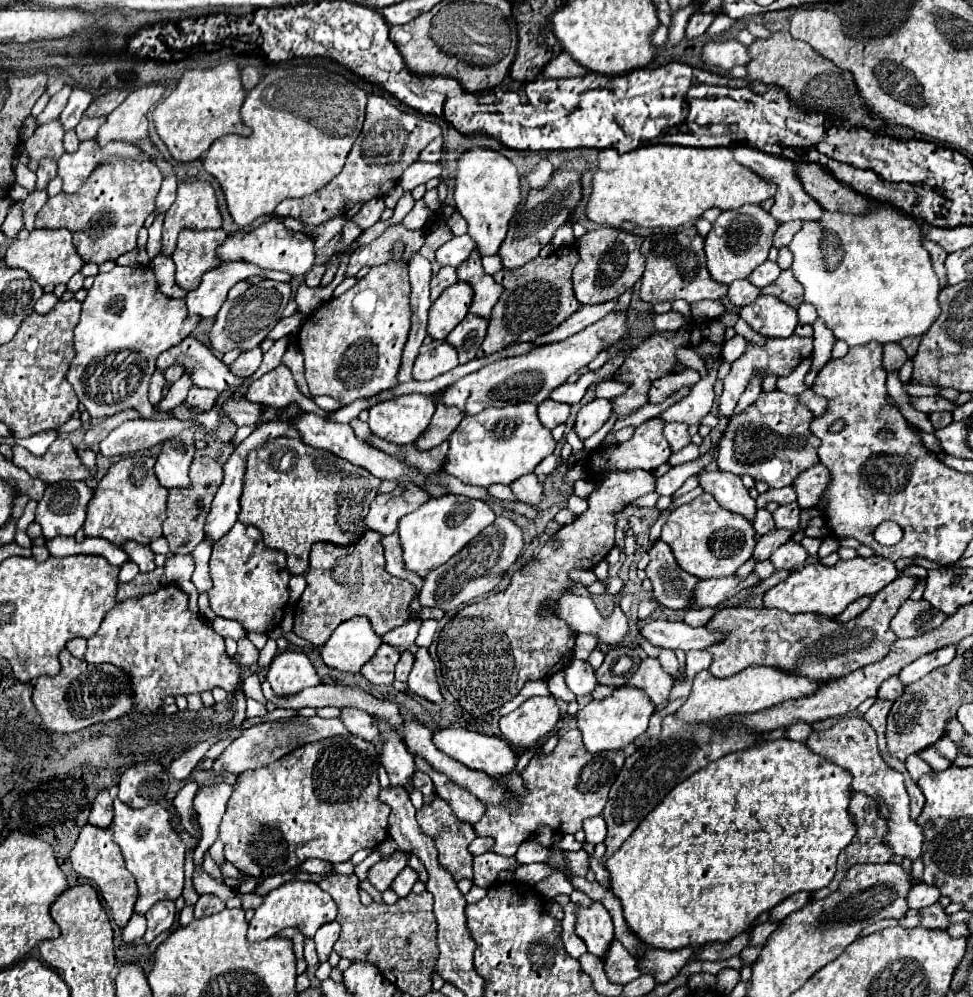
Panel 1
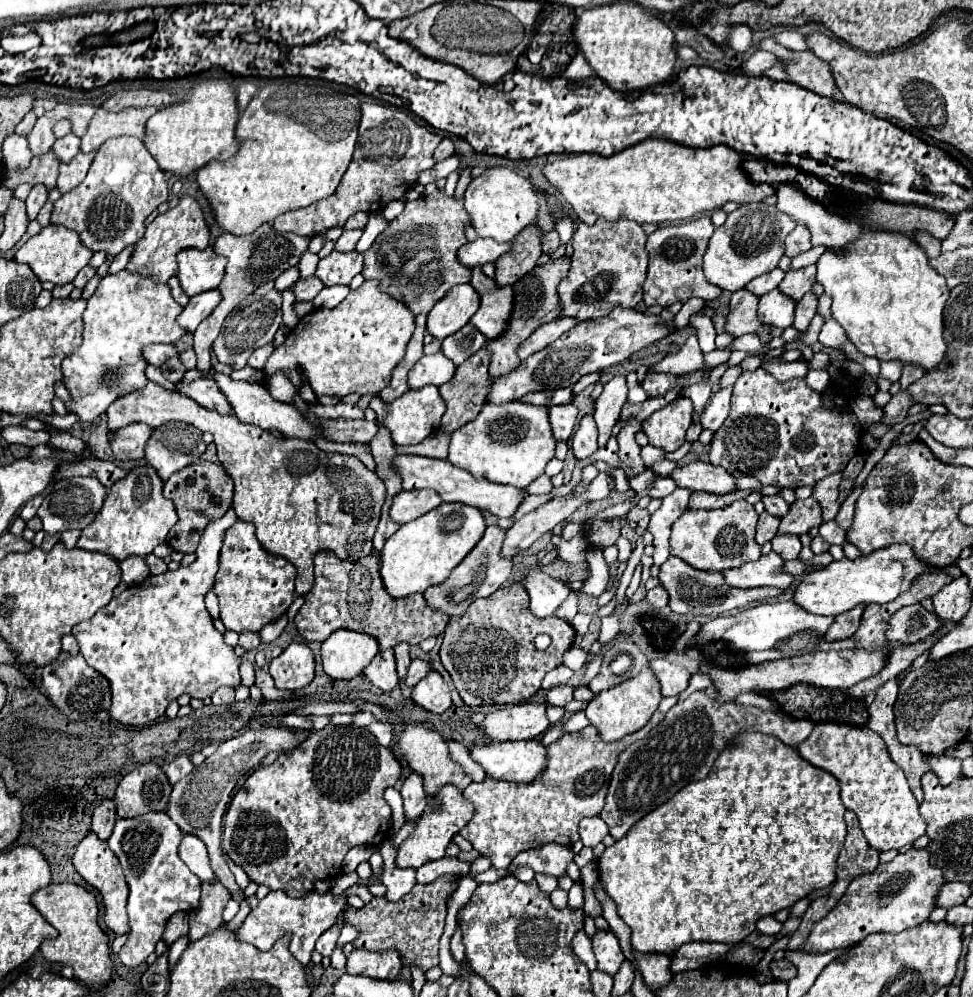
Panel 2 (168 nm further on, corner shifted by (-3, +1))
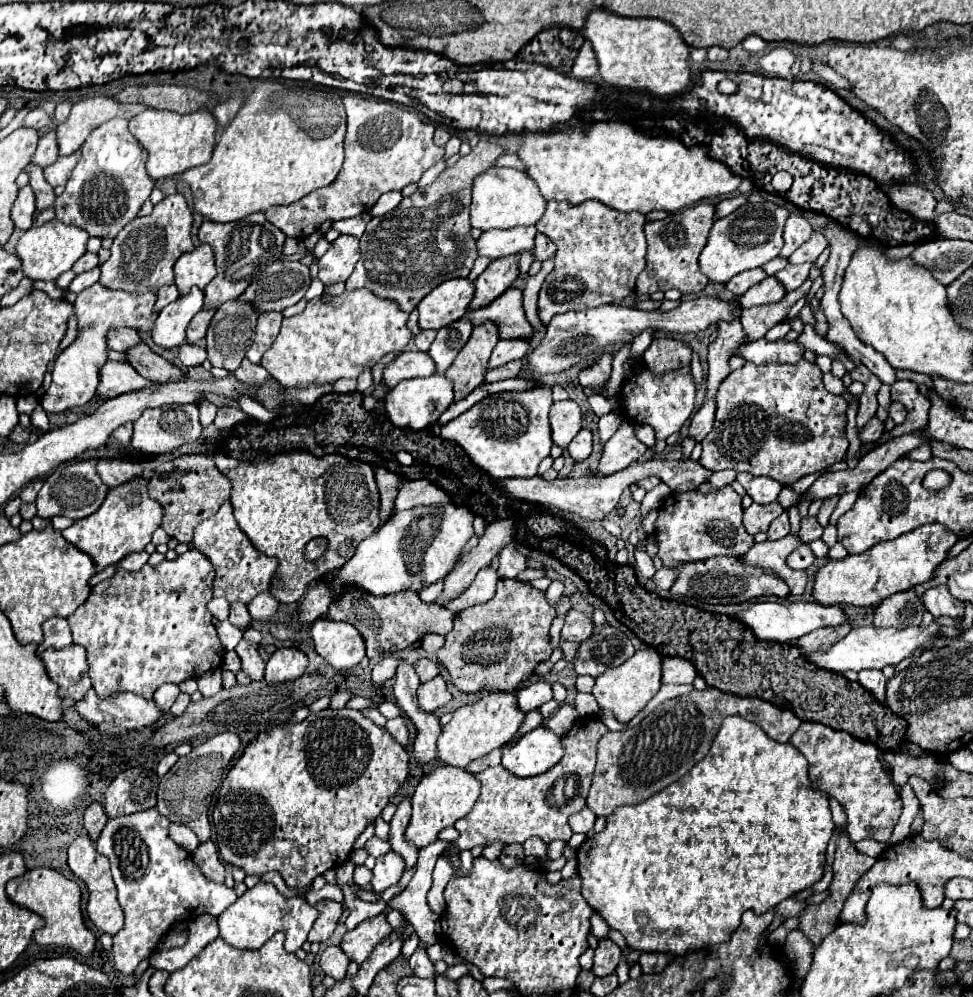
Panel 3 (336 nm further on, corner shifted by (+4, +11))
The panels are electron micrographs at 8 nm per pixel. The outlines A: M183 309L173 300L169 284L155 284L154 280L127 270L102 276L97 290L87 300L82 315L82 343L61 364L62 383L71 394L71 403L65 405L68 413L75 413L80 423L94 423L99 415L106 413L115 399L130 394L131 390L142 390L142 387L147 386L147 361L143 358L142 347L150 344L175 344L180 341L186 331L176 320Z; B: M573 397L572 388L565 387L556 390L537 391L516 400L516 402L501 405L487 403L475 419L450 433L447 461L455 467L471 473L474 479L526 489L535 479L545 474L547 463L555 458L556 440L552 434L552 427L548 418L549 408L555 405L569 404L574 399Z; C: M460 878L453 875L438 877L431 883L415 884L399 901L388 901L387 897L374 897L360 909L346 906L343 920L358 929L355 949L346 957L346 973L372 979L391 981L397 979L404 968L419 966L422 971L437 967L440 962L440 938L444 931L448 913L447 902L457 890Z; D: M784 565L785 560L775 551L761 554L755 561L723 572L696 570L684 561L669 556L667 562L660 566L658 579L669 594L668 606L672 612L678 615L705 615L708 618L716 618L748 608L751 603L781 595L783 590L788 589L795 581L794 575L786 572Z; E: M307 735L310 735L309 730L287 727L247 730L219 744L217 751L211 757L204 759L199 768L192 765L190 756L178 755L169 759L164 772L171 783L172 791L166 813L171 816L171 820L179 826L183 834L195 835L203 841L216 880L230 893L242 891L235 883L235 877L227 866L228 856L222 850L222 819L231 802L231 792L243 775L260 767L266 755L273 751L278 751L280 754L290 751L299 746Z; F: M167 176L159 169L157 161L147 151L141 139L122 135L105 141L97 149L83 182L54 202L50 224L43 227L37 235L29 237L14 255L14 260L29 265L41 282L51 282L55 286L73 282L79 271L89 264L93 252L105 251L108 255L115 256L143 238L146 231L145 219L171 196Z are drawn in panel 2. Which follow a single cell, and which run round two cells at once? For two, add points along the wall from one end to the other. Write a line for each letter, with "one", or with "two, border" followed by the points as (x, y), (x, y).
A: one
B: two, border (518, 401), (544, 405), (548, 408)
C: two, border (355, 949), (359, 947), (371, 950), (395, 949), (400, 955), (404, 966)
D: two, border (722, 572), (723, 579), (730, 586), (750, 588), (768, 585), (782, 590)
E: two, border (194, 767), (183, 777), (172, 786)
F: two, border (50, 223), (57, 223), (70, 228), (88, 248), (94, 251)

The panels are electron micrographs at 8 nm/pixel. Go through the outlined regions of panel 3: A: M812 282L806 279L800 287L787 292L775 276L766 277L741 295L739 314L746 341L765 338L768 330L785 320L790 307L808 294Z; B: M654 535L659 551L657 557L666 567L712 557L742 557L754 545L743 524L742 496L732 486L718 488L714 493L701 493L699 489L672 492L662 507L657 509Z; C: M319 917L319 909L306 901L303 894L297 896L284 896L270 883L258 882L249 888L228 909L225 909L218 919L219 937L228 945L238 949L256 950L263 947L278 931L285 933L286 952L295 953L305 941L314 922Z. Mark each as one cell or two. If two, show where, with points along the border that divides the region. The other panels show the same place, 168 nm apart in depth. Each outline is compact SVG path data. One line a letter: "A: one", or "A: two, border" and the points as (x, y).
A: two, border (786, 291), (782, 298), (775, 303), (741, 308)
B: one
C: one

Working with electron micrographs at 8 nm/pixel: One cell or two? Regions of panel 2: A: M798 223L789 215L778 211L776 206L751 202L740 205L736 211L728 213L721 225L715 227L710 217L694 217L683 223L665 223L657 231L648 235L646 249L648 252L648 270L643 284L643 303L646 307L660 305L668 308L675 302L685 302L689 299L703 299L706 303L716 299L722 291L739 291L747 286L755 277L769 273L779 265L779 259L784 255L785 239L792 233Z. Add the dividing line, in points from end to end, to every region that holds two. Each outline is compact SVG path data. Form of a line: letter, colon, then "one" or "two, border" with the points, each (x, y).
A: two, border (716, 227), (710, 236), (703, 255), (702, 270), (704, 276), (722, 290)

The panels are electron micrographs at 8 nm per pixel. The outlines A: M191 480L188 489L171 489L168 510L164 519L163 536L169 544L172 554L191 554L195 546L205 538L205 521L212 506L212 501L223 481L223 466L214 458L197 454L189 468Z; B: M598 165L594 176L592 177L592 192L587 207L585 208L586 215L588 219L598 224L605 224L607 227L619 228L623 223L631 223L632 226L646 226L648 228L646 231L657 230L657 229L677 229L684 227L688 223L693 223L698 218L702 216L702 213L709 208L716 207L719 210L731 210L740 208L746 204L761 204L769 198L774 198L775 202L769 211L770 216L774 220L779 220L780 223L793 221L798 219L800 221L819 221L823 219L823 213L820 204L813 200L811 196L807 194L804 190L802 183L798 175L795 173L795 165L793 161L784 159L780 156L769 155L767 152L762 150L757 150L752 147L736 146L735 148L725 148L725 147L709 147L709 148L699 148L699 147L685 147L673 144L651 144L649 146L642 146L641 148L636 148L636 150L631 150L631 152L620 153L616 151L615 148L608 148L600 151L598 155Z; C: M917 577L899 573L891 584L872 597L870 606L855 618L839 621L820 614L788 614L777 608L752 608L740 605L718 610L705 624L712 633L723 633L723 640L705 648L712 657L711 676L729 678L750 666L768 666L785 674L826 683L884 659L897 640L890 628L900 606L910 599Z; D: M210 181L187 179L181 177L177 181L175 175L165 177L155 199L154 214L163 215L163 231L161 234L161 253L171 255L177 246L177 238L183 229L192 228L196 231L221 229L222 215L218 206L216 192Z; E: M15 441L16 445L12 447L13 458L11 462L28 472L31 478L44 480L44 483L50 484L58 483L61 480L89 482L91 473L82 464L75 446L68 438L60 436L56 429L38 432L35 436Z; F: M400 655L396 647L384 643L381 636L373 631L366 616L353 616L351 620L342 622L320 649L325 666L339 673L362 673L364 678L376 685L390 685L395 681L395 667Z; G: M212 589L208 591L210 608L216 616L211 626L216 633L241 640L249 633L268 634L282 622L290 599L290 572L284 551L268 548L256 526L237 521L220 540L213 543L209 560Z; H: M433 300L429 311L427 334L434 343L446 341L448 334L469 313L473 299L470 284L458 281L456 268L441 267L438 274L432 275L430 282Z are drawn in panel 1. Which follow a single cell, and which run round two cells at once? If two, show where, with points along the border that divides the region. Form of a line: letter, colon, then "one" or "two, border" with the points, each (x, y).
A: one
B: two, border (731, 149), (733, 157), (739, 163), (775, 185), (773, 196)
C: one
D: two, border (177, 181), (176, 195), (163, 214)
E: two, border (59, 435), (42, 455), (36, 455), (25, 447), (19, 444), (16, 445)
F: two, border (382, 641), (361, 667), (360, 672)
G: two, border (218, 616), (221, 615), (235, 619), (248, 633)
H: two, border (459, 281), (445, 288), (433, 301)

